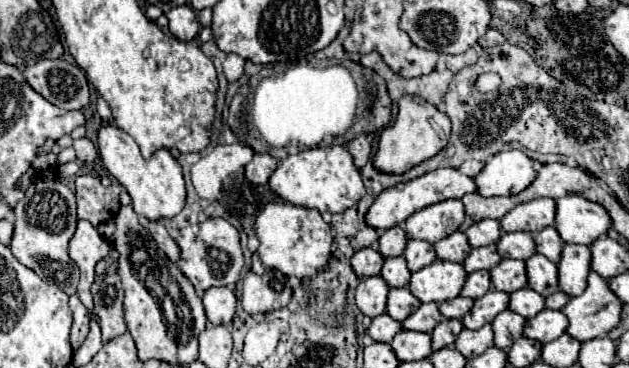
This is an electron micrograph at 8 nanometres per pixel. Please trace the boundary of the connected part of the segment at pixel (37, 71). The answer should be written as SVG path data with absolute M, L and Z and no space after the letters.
M43 59L23 71L29 85L61 109L83 109L89 103L85 71L63 59Z

